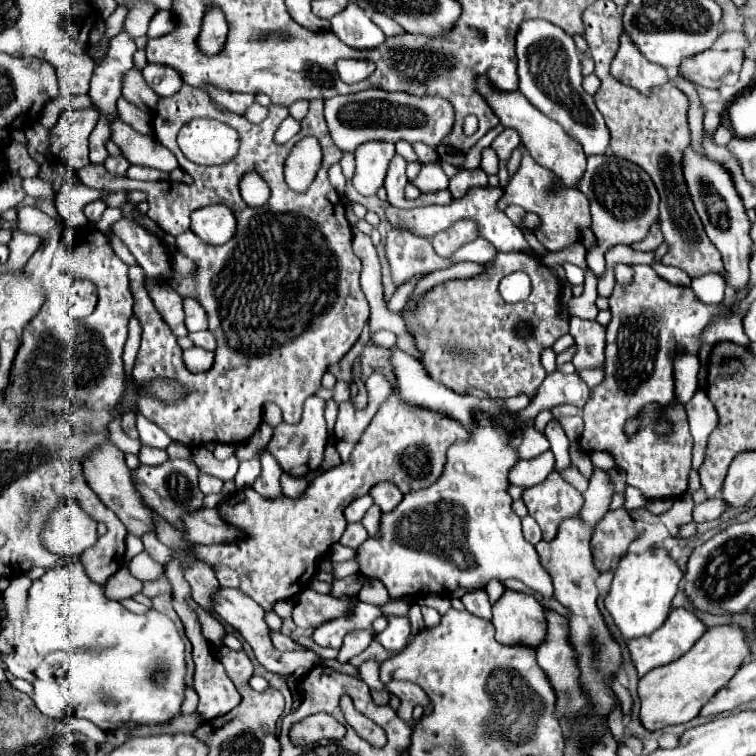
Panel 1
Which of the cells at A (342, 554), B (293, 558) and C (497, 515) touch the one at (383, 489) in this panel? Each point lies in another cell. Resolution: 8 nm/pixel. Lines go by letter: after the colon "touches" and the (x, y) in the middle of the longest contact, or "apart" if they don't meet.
A: apart
B: touches (387, 481)
C: touches (395, 506)

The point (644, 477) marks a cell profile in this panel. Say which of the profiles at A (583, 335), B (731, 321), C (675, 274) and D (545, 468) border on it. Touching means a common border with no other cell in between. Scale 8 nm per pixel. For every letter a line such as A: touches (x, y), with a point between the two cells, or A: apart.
A: touches (604, 347)
B: touches (710, 325)
C: touches (666, 280)
D: apart

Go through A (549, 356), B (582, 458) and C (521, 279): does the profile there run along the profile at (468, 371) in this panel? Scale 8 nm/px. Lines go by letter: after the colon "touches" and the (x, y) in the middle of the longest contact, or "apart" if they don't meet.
A: touches (541, 361)
B: apart
C: touches (518, 301)

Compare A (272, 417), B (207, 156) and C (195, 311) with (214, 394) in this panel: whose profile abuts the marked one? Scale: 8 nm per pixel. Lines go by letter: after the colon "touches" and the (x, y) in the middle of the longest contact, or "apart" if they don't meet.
A: touches (275, 405)
B: touches (215, 119)
C: touches (200, 306)

